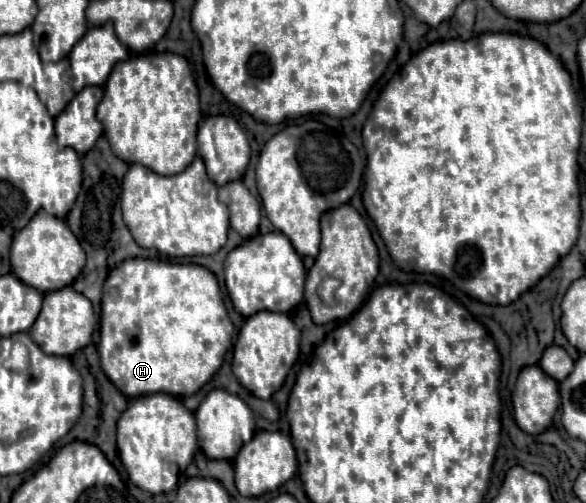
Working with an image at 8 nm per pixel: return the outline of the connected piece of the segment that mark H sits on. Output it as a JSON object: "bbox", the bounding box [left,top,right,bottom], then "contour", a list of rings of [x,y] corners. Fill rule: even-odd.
{"bbox":[99,259,233,397],"contour":[[[125,259],[117,269],[113,269],[103,285],[103,299],[101,299],[101,341],[99,341],[99,359],[101,359],[101,369],[105,375],[117,385],[117,389],[127,395],[127,397],[139,397],[139,395],[151,395],[151,393],[169,393],[175,397],[183,395],[195,395],[209,379],[211,375],[221,367],[223,355],[231,345],[233,337],[233,323],[229,323],[229,315],[221,297],[221,289],[217,285],[215,275],[201,265],[179,265],[179,263],[169,263],[169,261],[159,261],[159,259]]]}

